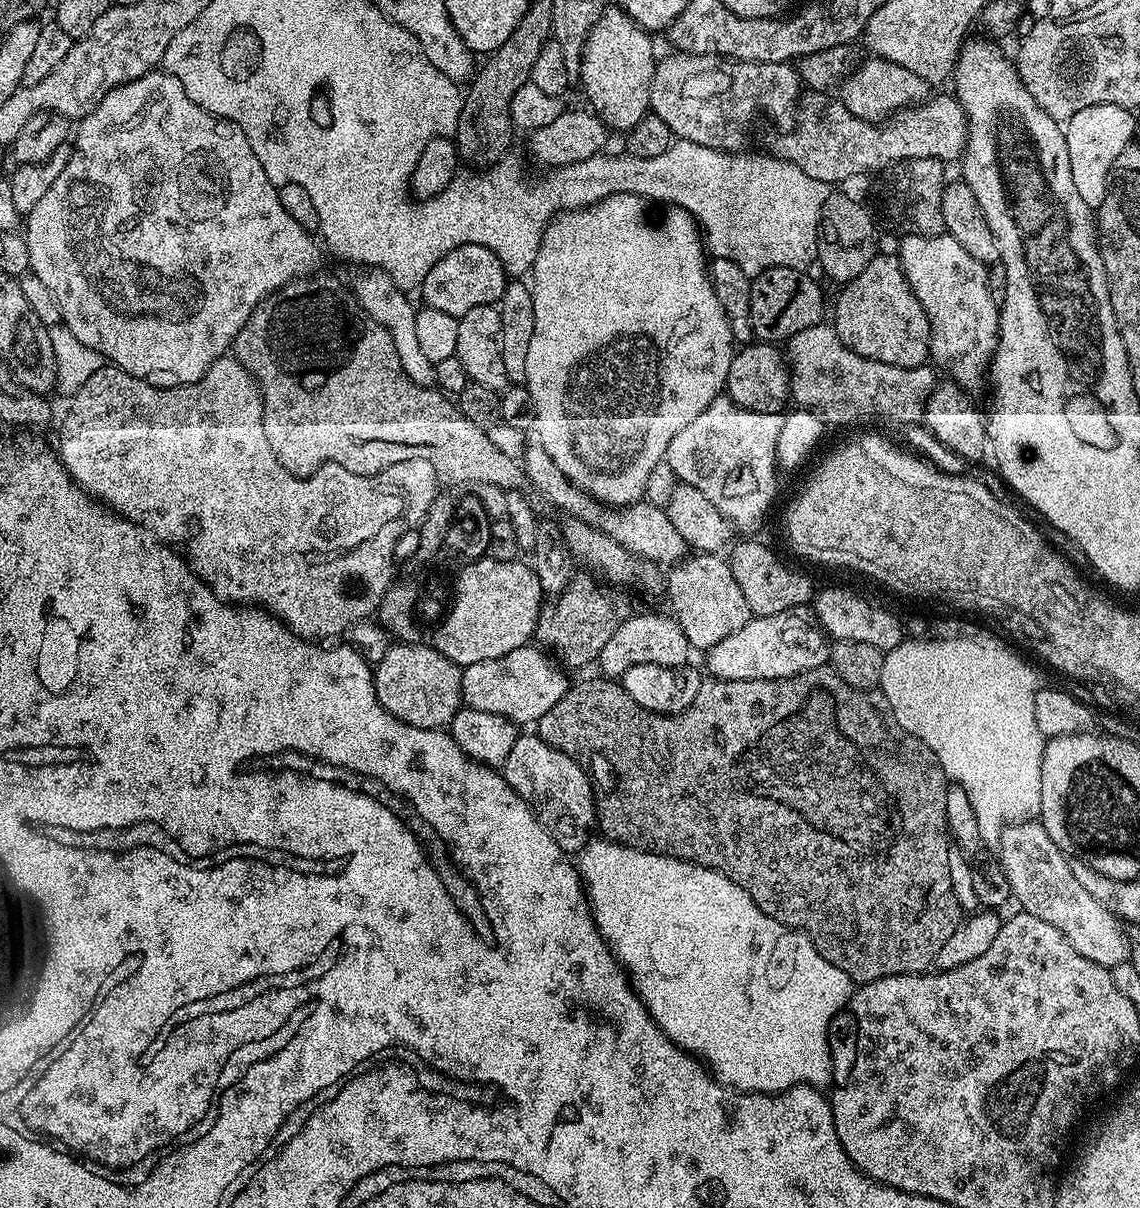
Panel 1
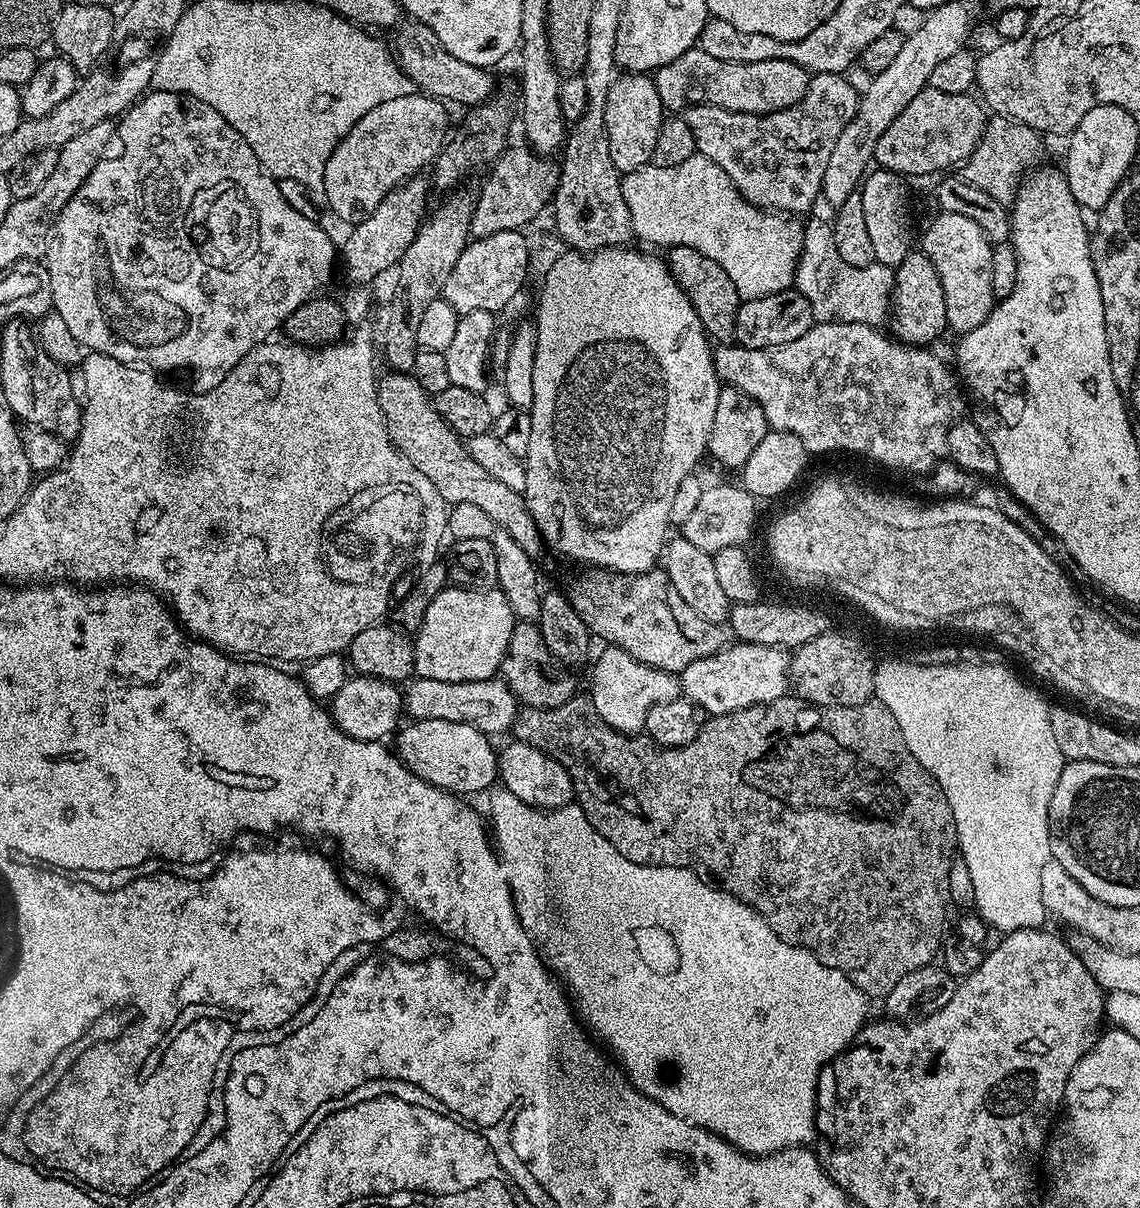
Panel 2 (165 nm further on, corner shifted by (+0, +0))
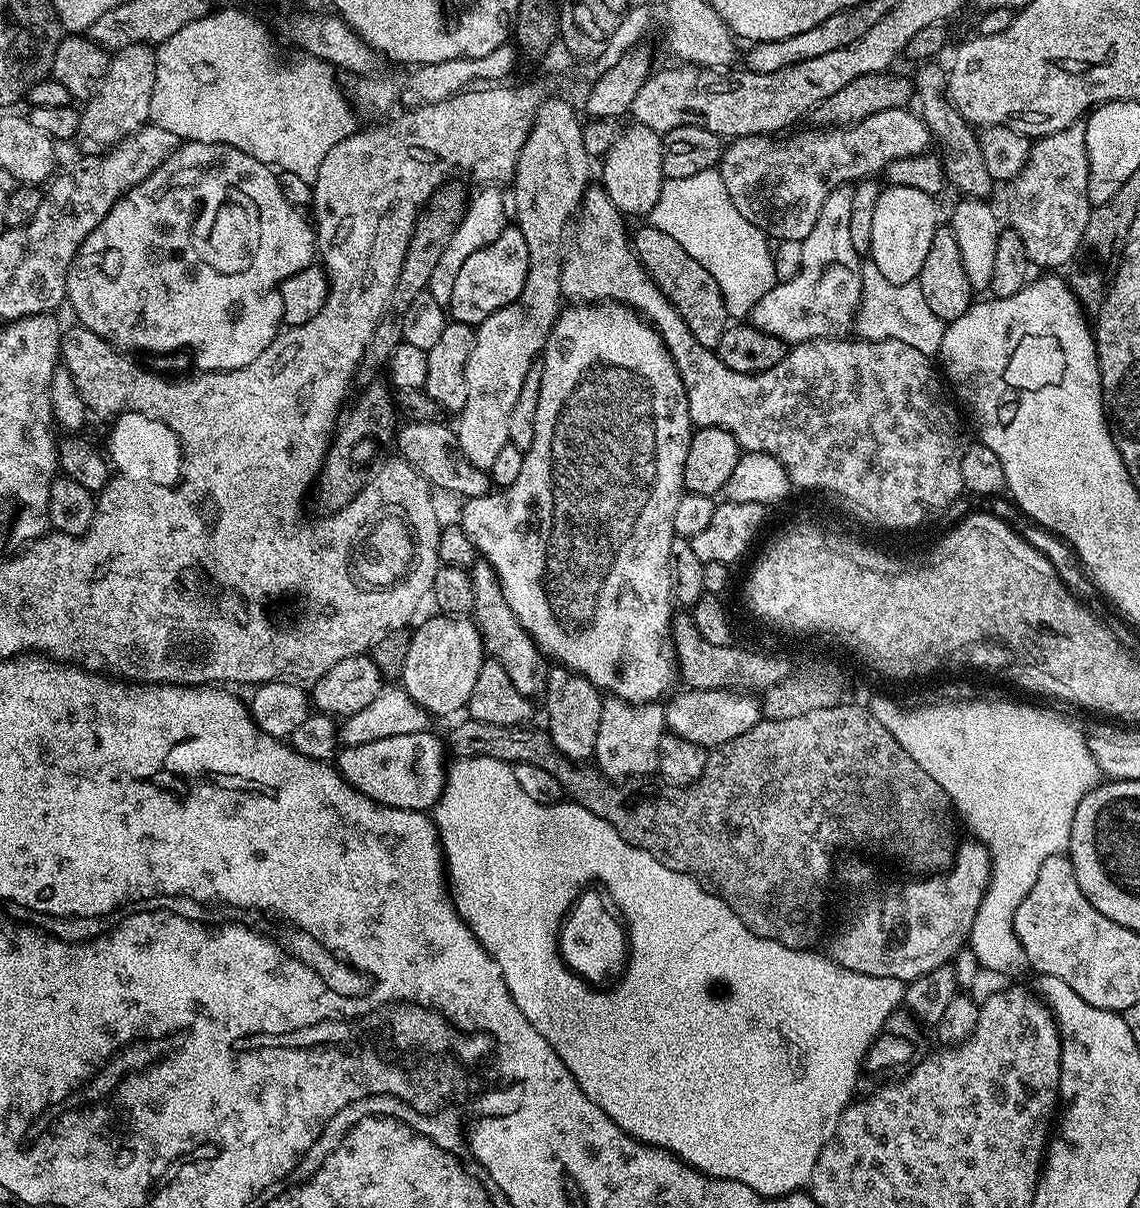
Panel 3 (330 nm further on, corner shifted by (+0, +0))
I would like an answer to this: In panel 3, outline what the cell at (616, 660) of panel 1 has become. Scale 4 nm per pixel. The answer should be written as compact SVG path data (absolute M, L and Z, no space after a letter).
M608 698L604 700L602 718L598 722L598 742L596 743L595 767L601 776L612 782L626 776L655 773L660 762L660 743L666 734L664 723L665 705L660 702L650 704L629 704L626 700Z

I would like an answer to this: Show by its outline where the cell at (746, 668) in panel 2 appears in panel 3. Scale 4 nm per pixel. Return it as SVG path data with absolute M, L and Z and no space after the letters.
M693 688L683 691L680 693L677 691L667 701L664 723L671 735L686 738L686 742L694 742L703 748L709 750L718 748L720 745L738 738L738 734L746 734L746 730L750 730L762 718L761 701L755 695L730 692L727 688L718 690Z

